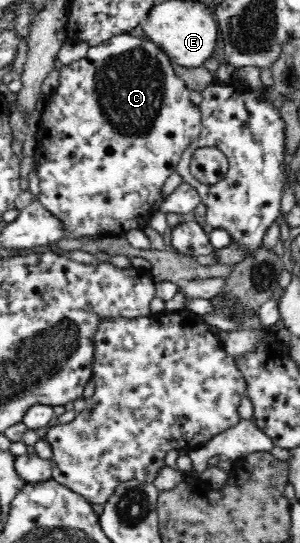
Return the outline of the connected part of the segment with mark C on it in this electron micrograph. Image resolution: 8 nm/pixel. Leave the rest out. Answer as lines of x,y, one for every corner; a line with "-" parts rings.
116,35
112,39
101,42
98,46
89,47
86,56
60,68
59,86
51,93
46,107
41,111
40,127
36,131
37,149
33,155
35,165
38,166
36,168
40,188
38,200
51,213
58,216
58,219
63,220
69,228
71,238
97,235
124,237
130,230
143,230
148,226
152,215
157,212
157,205
162,198
160,192
162,192
168,176
176,172
189,144
196,140
202,131
201,123
199,106
195,106
190,100
190,90
175,73
173,62
146,36
139,39
130,35

